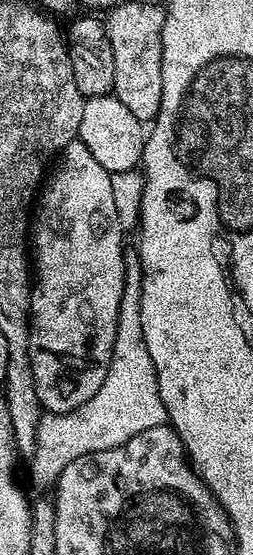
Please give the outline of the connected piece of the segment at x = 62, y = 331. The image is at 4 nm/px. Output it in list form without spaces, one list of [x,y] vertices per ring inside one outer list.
[[[80,137],[72,139],[61,151],[56,160],[57,168],[48,172],[43,186],[39,191],[39,198],[36,200],[35,214],[31,219],[31,259],[35,264],[35,282],[31,287],[31,298],[29,301],[29,359],[33,363],[33,376],[35,377],[35,389],[41,402],[42,408],[50,415],[67,413],[83,401],[95,397],[95,393],[103,385],[107,377],[109,362],[113,356],[113,346],[117,336],[117,318],[121,312],[121,298],[125,292],[125,253],[126,248],[121,247],[121,215],[117,212],[117,195],[113,192],[114,176],[99,161],[95,161],[95,156],[87,145],[83,145]]]

